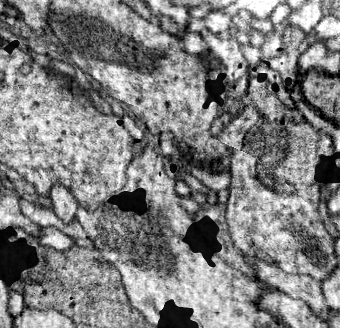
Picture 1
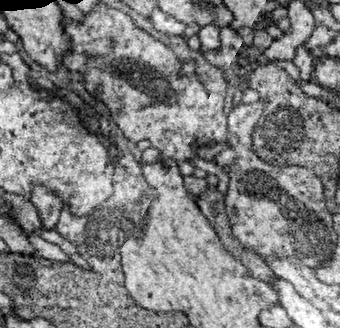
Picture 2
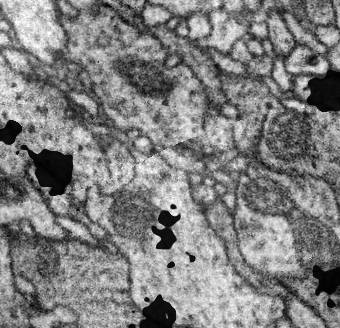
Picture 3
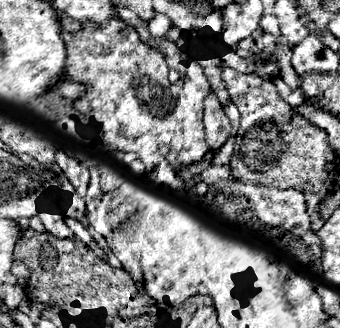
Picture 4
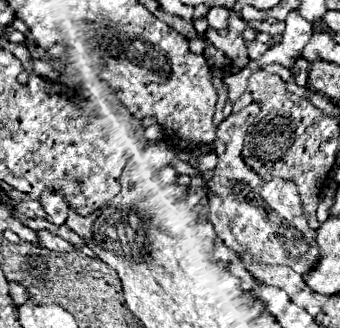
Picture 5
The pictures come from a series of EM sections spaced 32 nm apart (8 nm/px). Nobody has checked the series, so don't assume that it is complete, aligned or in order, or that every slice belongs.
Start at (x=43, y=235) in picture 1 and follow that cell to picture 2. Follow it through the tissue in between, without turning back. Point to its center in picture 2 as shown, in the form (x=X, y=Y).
(x=51, y=251)

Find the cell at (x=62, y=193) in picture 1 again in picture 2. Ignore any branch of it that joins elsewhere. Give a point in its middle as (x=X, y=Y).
(x=50, y=206)

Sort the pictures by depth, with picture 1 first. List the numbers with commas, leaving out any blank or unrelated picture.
1, 5, 2, 3, 4

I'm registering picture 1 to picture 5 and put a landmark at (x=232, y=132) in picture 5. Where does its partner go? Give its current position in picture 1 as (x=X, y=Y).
(x=231, y=138)

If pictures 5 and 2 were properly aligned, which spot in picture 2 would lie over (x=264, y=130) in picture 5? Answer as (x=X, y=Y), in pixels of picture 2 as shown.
(x=273, y=126)

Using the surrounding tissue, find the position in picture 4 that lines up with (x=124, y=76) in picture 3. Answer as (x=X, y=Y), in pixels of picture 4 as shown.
(x=131, y=93)

